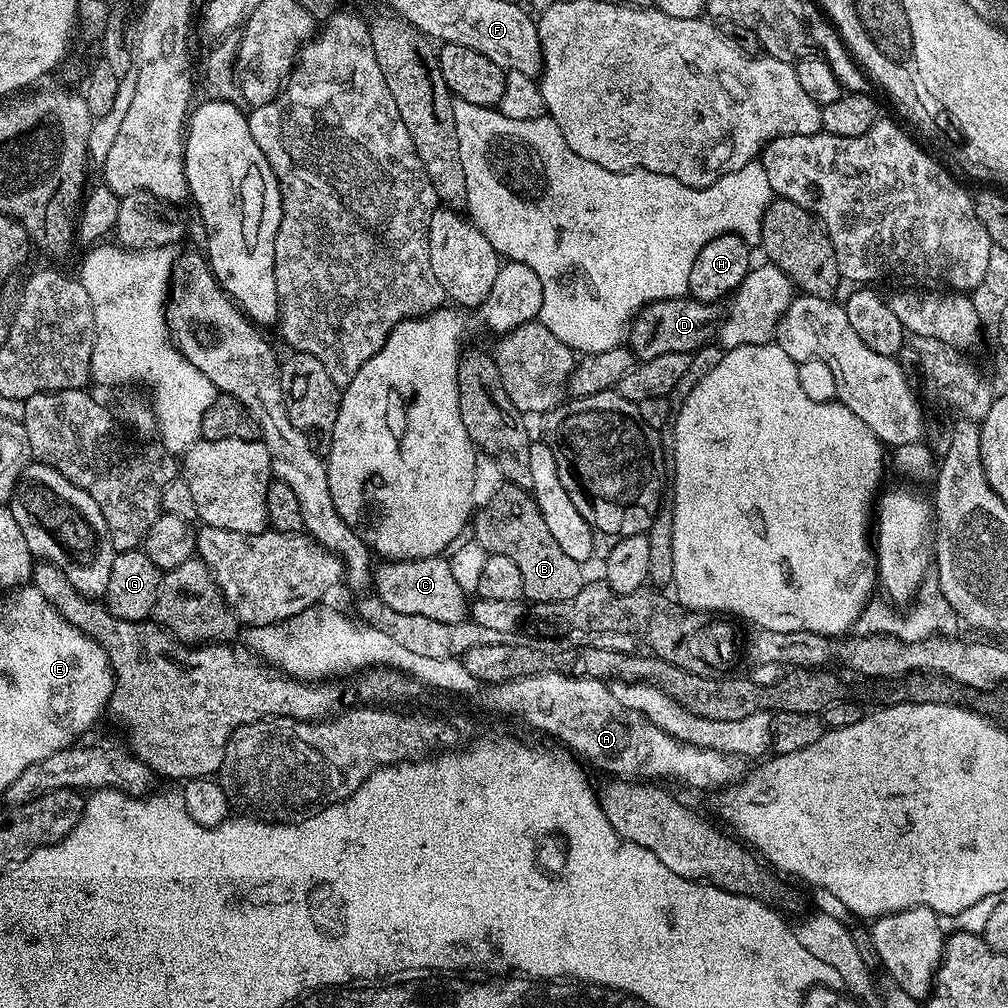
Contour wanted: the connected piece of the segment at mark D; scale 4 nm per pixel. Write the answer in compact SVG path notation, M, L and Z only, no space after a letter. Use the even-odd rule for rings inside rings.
M687 295L647 304L637 312L636 319L630 325L630 347L637 361L658 358L658 354L697 352L717 335L722 319L720 307L719 303L703 304L701 300L691 299Z

